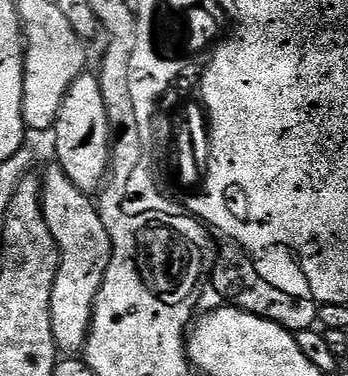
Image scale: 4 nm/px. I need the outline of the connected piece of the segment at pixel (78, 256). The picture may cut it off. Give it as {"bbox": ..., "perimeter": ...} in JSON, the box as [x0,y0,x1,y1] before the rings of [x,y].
{"bbox":[42,166,111,354],"perimeter":[[[58,166],[42,173],[43,213],[49,230],[59,243],[59,269],[53,282],[51,325],[55,347],[63,354],[79,354],[87,347],[95,299],[103,285],[105,270],[111,261],[111,239],[101,222],[96,201],[69,180],[69,174]]]}

